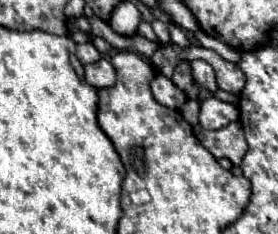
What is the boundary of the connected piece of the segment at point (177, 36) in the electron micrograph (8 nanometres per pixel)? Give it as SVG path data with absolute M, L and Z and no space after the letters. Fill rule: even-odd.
M171 23L168 28L172 42L182 47L188 47L191 45L189 39L187 38L185 33L183 33L182 29L179 26Z

